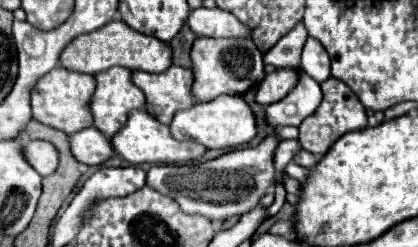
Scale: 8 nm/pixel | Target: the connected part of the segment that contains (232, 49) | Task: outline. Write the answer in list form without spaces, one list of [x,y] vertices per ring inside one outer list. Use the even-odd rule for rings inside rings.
[[[198,37],[192,45],[192,71],[196,75],[192,85],[192,95],[196,101],[210,101],[224,93],[242,95],[248,89],[256,87],[264,77],[262,51],[254,45],[252,39],[204,39]]]

